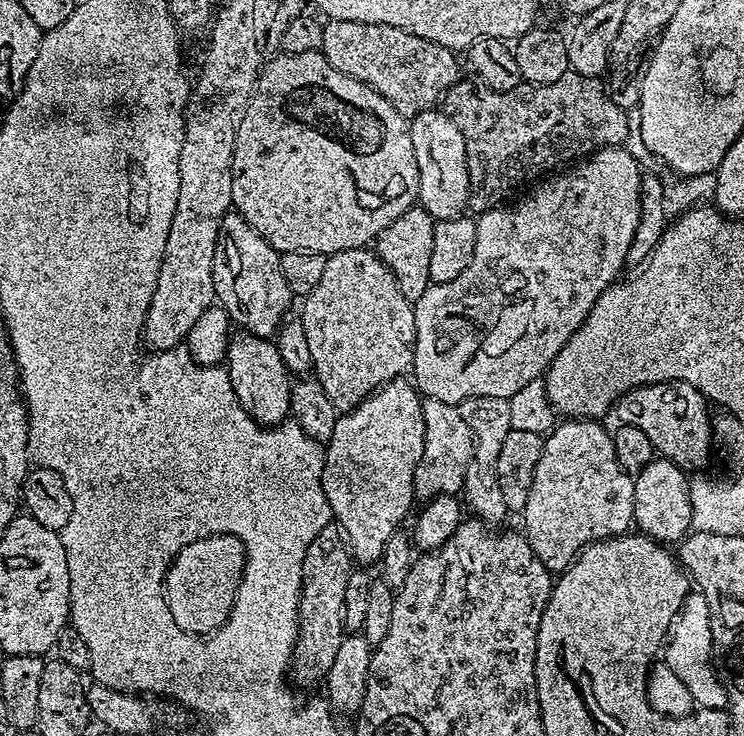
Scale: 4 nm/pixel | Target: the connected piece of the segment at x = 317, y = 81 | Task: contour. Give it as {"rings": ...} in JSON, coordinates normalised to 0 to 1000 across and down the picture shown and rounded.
{"rings":[[[413,71],[411,73],[390,73],[383,76],[372,73],[362,82],[356,92],[349,98],[347,111],[341,117],[341,128],[336,133],[336,139],[331,144],[331,149],[323,156],[323,170],[320,171],[320,182],[315,193],[315,215],[312,216],[312,283],[321,288],[340,313],[347,318],[352,318],[352,323],[358,323],[358,329],[363,329],[363,334],[374,344],[383,342],[417,342],[429,345],[437,351],[446,348],[450,342],[460,340],[476,340],[477,337],[495,337],[504,327],[508,318],[513,318],[513,313],[519,313],[519,307],[524,307],[524,302],[530,302],[530,296],[535,296],[546,284],[555,281],[562,272],[562,220],[556,215],[556,193],[551,188],[550,164],[540,156],[535,155],[535,149],[530,149],[530,144],[524,144],[524,139],[519,139],[519,133],[513,133],[513,128],[508,128],[497,117],[492,117],[487,111],[481,111],[481,106],[470,106],[465,101],[460,101],[454,95],[449,95],[449,90],[444,90],[444,84],[435,77],[434,71]]]}

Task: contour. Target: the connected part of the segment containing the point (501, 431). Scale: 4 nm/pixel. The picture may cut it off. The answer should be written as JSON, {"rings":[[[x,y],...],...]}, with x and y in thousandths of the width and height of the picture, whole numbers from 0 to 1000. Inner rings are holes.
{"rings":[[[626,541],[617,549],[621,568],[626,568],[626,579],[634,586],[634,607],[637,618],[626,639],[621,679],[636,702],[649,707],[657,713],[667,715],[680,692],[675,682],[675,666],[669,666],[667,654],[667,624],[669,611],[675,611],[675,595],[688,583],[685,576],[685,552],[675,541]]]}

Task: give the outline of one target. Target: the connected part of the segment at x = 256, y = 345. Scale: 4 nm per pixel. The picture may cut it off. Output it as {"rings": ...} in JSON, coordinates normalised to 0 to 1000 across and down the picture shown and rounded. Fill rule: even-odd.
{"rings":[[[319,450],[306,463],[304,499],[309,524],[315,524],[315,535],[320,535],[320,546],[325,546],[336,568],[356,579],[380,576],[388,569],[394,518],[379,492],[379,481],[374,481],[370,466],[362,458]]]}

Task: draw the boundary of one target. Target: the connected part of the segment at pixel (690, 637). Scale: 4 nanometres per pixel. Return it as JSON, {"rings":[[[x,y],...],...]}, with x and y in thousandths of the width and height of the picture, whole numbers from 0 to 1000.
{"rings":[[[929,803],[918,818],[914,832],[899,857],[899,865],[890,886],[890,894],[914,928],[922,932],[931,958],[942,966],[974,966],[978,940],[969,928],[961,906],[958,857],[954,856],[954,832],[949,813],[938,803]]]}

